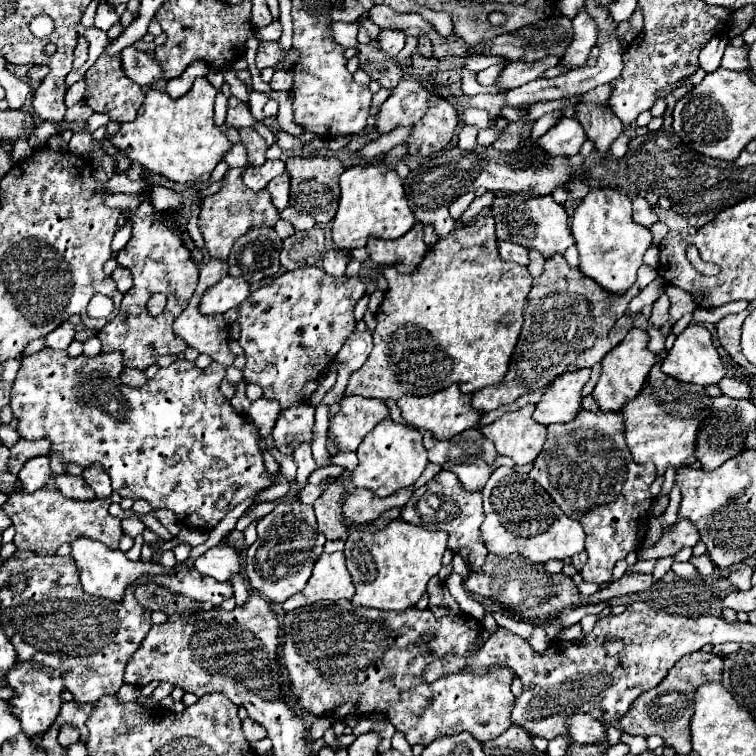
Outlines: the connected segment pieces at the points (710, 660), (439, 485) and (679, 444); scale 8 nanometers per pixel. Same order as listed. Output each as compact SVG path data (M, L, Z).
M701 650L691 652L671 668L671 672L665 676L661 684L657 684L651 692L643 692L635 704L627 710L627 714L619 720L619 730L633 734L633 736L653 736L659 734L665 740L665 746L673 746L677 754L689 754L691 752L691 732L689 732L689 720L693 712L693 694L699 684L705 682L719 682L721 680L723 662L715 654L705 654Z
M441 470L435 480L429 480L425 486L417 488L411 496L411 500L403 506L401 518L405 522L423 526L427 530L447 530L449 534L449 548L455 550L467 564L471 572L479 572L487 558L487 548L479 538L479 526L483 522L483 506L481 506L481 494L479 492L467 492L461 484L455 472Z
M655 364L639 396L625 404L621 410L625 420L625 442L633 456L633 462L637 464L653 462L657 468L657 478L663 476L665 466L669 464L673 468L693 464L697 424L705 408L709 408L709 396L705 394L703 386L673 380L671 376L661 372L659 364Z

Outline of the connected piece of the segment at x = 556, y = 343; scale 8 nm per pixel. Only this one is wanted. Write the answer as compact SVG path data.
M563 256L549 258L545 262L543 274L539 278L533 278L531 292L527 294L525 322L505 378L495 386L487 386L475 392L471 396L471 408L487 414L491 410L497 410L499 406L513 404L527 392L535 392L547 386L551 380L555 380L555 376L563 374L581 352L591 348L599 338L607 336L617 318L625 314L631 298L655 278L657 272L641 266L637 272L637 280L633 282L629 292L611 294L605 288L599 288L595 280L583 276L577 268L569 268Z

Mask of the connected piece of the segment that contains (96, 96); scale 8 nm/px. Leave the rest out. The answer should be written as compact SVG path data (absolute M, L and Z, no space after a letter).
M101 54L97 58L97 62L85 72L85 80L87 80L87 90L85 90L85 104L95 110L95 112L103 112L111 118L111 122L131 122L137 116L139 106L143 104L143 88L139 84L133 84L123 68L121 68L121 58L113 56L109 58L107 54Z

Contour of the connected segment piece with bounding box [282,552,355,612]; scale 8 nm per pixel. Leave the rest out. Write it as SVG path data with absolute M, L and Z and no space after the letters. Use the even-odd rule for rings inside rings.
M323 552L319 556L319 560L315 562L313 574L307 582L307 586L303 588L303 592L295 594L288 598L282 608L285 612L291 612L295 608L301 606L309 606L317 600L341 600L341 598L349 598L355 594L351 576L345 568L345 556L343 552L333 552L327 554Z

